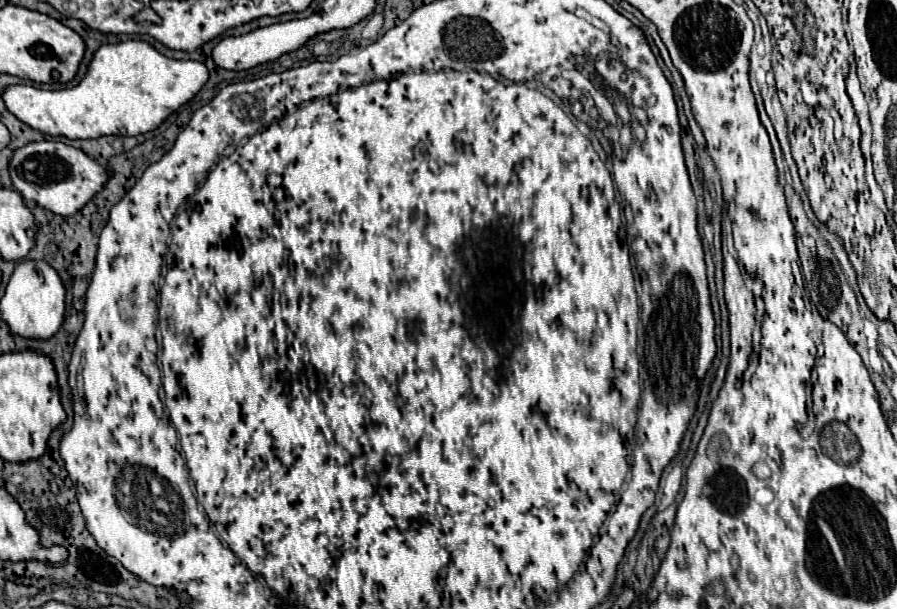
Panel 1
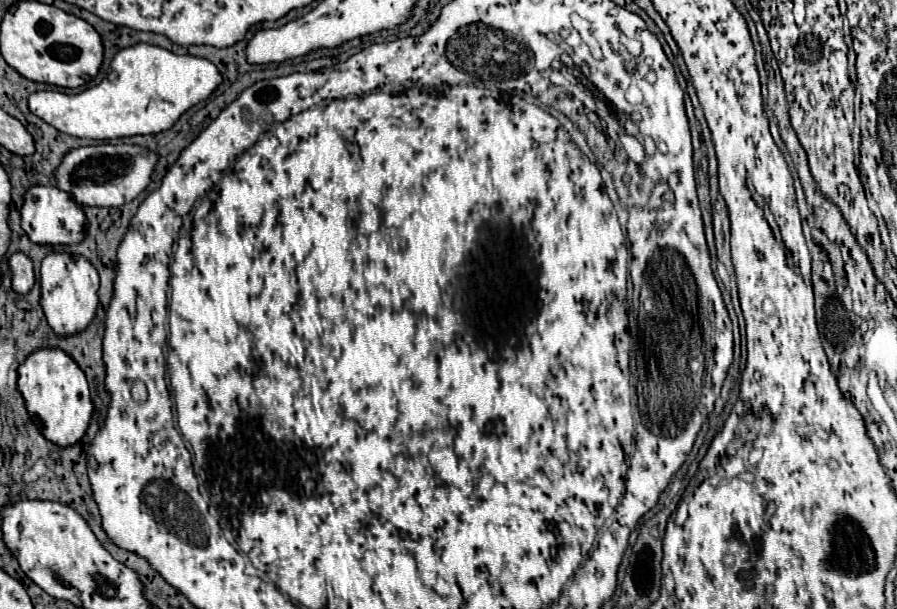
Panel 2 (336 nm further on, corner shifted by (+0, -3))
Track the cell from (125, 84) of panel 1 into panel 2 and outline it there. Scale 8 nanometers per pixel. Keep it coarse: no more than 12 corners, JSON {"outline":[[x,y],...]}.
{"outline":[[153,44],[115,54],[99,86],[33,92],[69,136],[169,130],[221,72]]}

